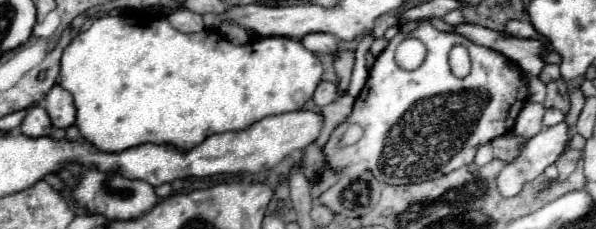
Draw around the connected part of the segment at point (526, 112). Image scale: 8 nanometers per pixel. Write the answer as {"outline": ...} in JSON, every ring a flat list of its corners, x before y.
{"outline":[[526,101,522,111,516,117,514,127,512,127,514,135,522,135,522,137,530,139,536,133,540,133,542,131,542,115,544,115,544,105]]}

